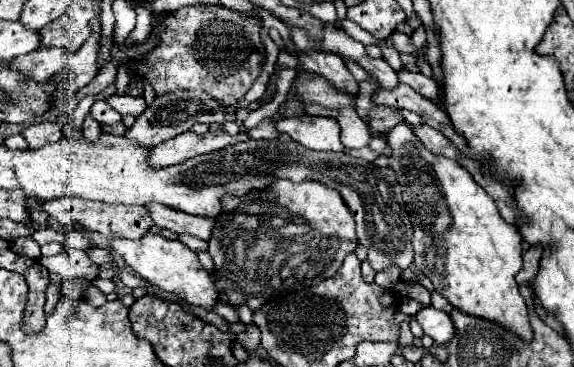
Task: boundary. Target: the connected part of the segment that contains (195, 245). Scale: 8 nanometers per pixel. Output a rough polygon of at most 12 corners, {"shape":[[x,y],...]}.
{"shape":[[188,234],[178,240],[194,252],[207,251],[206,241]]}

